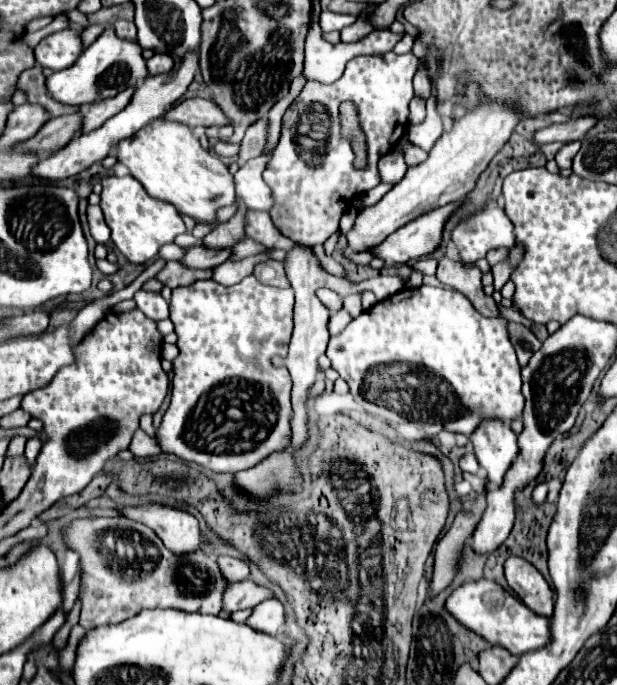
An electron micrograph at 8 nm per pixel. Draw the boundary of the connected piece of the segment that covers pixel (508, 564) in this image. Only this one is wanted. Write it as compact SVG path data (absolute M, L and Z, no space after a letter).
M510 556L504 562L504 574L508 586L520 596L520 600L540 616L552 616L554 594L544 576L522 556Z

